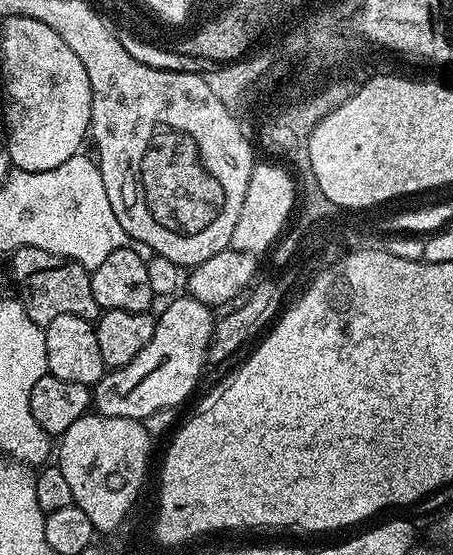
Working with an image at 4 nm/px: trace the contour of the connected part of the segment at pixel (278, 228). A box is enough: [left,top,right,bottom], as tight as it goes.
[230,162,296,257]

